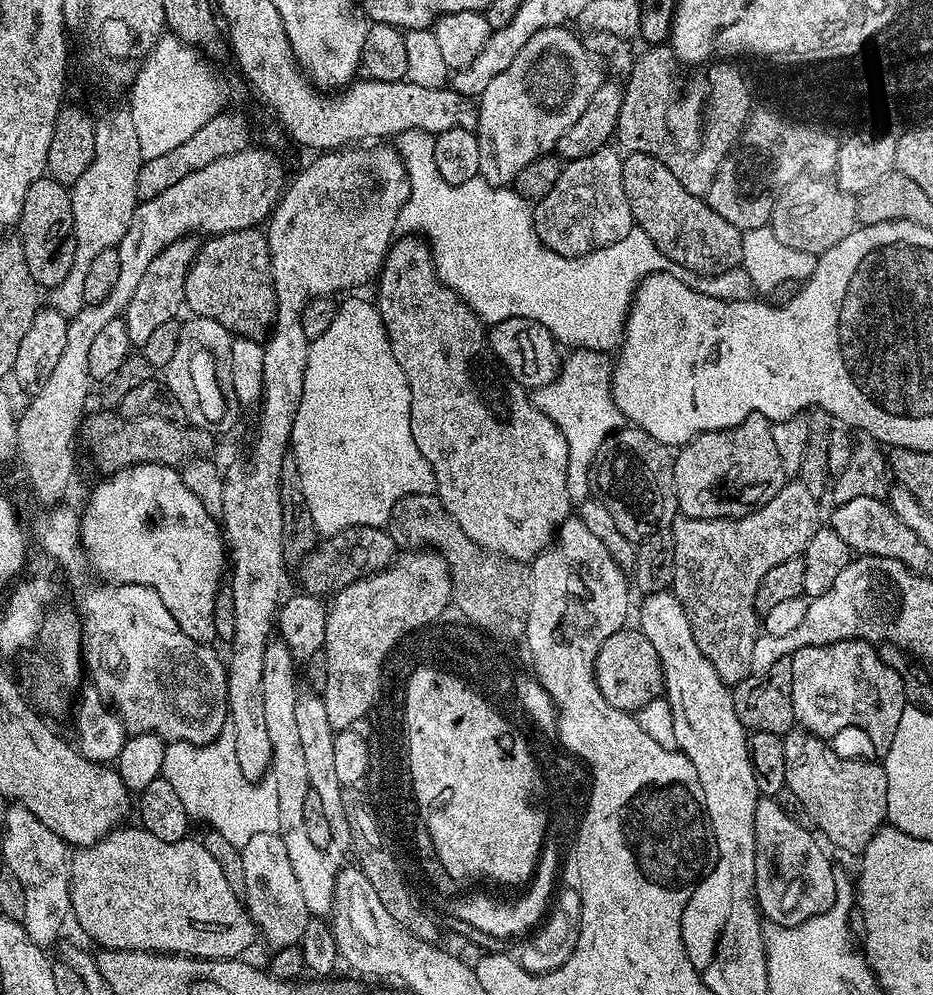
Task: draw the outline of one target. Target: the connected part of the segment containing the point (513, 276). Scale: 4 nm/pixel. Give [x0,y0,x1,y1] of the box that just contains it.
[395,128,666,353]

